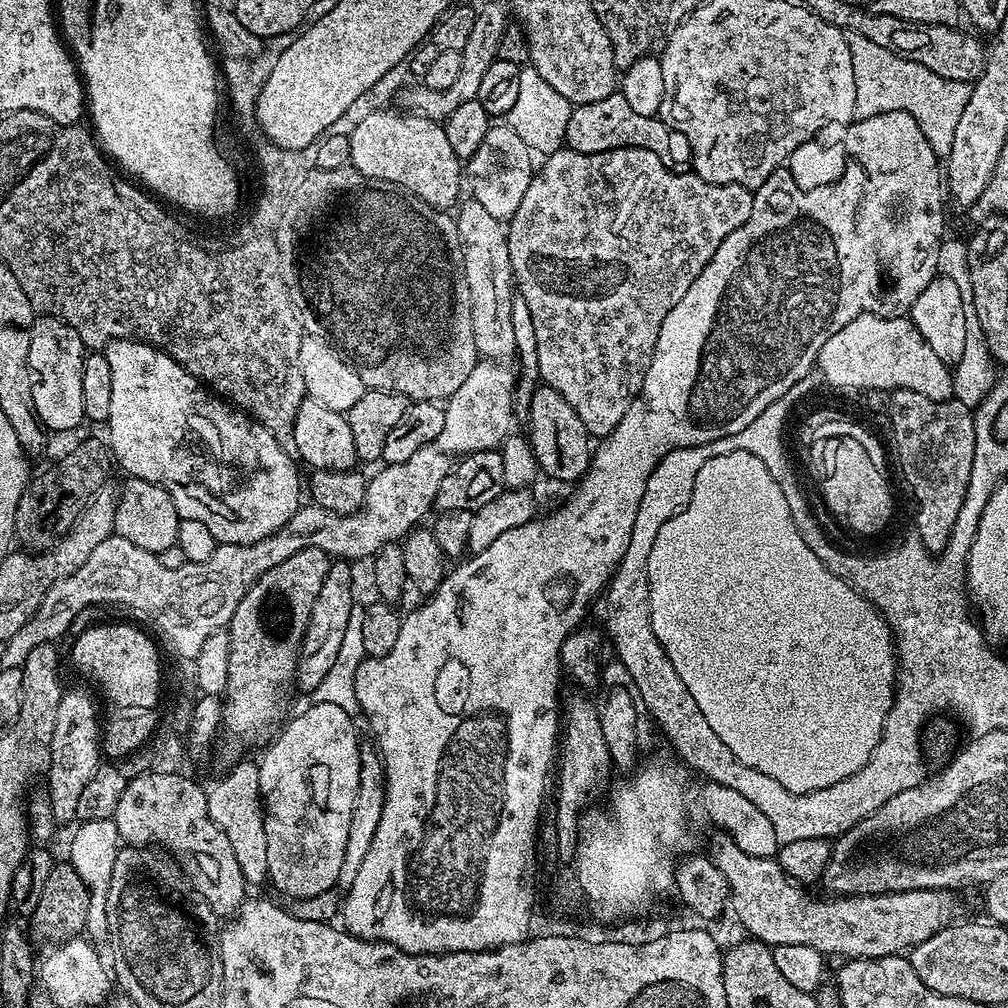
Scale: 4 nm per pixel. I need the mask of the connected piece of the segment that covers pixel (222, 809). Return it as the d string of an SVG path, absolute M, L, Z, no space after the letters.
M240 758L236 765L217 782L213 788L207 789L210 818L230 838L230 846L238 858L238 866L242 866L245 885L265 883L268 880L266 866L266 826L264 825L264 805L260 798L260 765L255 759Z

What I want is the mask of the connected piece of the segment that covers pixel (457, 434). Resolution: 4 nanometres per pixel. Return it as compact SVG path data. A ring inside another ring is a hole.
M481 359L470 370L470 375L466 377L466 382L454 390L454 394L449 396L443 405L444 425L442 434L438 434L435 447L441 452L448 453L453 458L463 458L473 452L491 452L499 449L504 439L513 431L512 420L514 421L514 405L512 395L516 393L517 373L508 369L509 365L504 362L493 362Z

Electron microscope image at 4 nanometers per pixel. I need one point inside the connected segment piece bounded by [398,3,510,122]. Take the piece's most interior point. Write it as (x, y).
(492, 20)

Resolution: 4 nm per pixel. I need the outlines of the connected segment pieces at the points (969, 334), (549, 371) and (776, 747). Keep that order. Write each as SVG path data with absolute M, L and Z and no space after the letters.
M948 238L941 241L938 252L937 273L952 279L957 287L960 288L966 325L965 347L960 362L953 365L952 368L952 381L954 382L952 394L953 399L974 410L985 400L986 394L989 393L989 390L996 383L998 366L990 354L989 346L986 344L985 334L982 331L982 326L979 325L978 312L973 308L973 287L970 283L968 246L963 239L951 240L951 238Z
M563 146L557 152L545 155L542 162L544 162L544 165L541 168L539 165L538 171L533 175L530 186L527 188L524 197L522 197L522 202L518 205L518 210L514 210L511 220L507 221L506 224L514 288L519 296L524 299L526 306L530 306L530 319L534 322L534 338L538 342L538 366L540 367L541 381L547 387L558 390L558 394L562 394L562 398L566 398L566 402L570 402L570 406L574 406L574 414L578 414L578 418L582 418L589 437L603 438L609 436L614 430L614 426L618 426L618 422L622 422L622 414L626 414L626 410L632 405L633 398L640 395L640 387L646 378L646 370L652 361L654 346L658 342L658 330L662 330L662 322L666 322L666 314L670 314L670 310L674 310L674 306L678 306L682 294L686 294L686 290L690 290L690 286L694 283L694 278L698 278L698 274L702 274L706 262L710 262L710 258L714 258L718 246L722 246L722 242L726 242L726 238L730 234L734 234L734 230L738 230L738 226L742 226L742 222L746 222L750 218L753 193L749 189L743 188L740 184L711 184L692 172L671 172L669 168L662 166L662 158L658 158L658 154L650 154L650 150L642 150L641 148L619 148L609 152L586 154L585 152L579 152L573 148Z
M727 452L711 456L704 463L702 470L698 470L698 478L690 485L688 505L672 516L670 522L658 530L658 538L654 538L654 550L650 550L648 563L648 585L648 613L654 638L658 638L662 650L666 650L666 658L670 658L674 670L678 670L678 678L686 682L686 690L694 694L698 710L702 710L706 722L710 722L714 734L726 742L730 754L734 754L738 762L767 774L794 794L810 794L834 786L834 782L842 782L866 766L882 738L886 718L896 697L896 641L884 617L870 601L833 574L820 561L818 554L806 546L802 534L798 534L790 506L786 506L786 498L770 470L766 470L762 458L754 458L749 452Z

